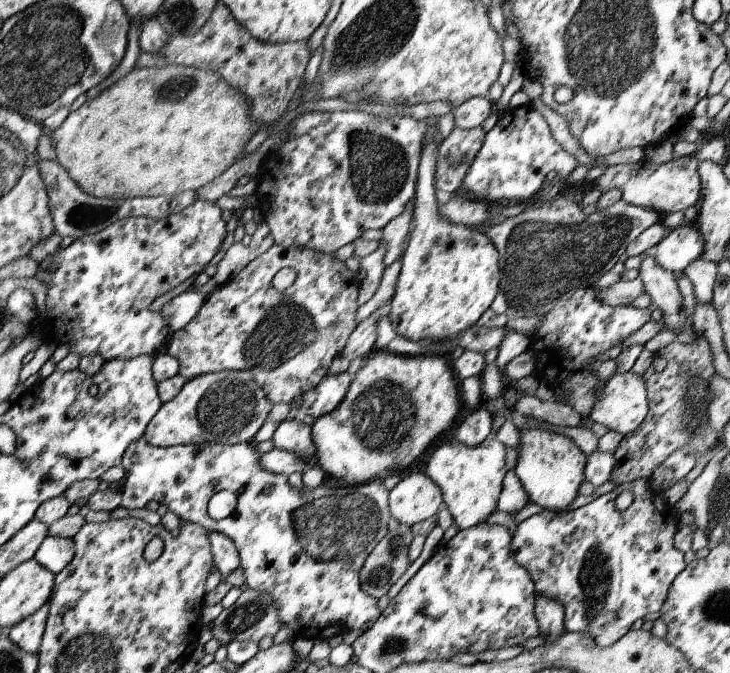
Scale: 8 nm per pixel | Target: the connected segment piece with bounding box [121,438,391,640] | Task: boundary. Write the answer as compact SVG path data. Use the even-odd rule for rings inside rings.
M142 438L138 442L134 442L131 446L128 446L127 452L124 453L123 461L121 462L122 468L126 471L126 482L121 490L122 502L121 505L128 509L140 509L146 507L146 504L150 500L156 500L158 504L164 504L168 506L170 512L174 512L178 518L186 520L186 522L199 523L206 530L212 530L212 532L220 532L224 536L231 538L236 545L236 550L240 555L240 568L244 570L244 578L248 586L258 592L264 592L272 598L272 604L280 616L280 622L282 626L290 628L296 636L310 636L312 639L330 639L338 634L347 634L352 630L363 630L366 632L369 628L374 626L376 619L380 618L381 611L378 607L378 599L368 596L362 588L360 588L360 570L368 558L368 554L376 548L386 532L388 532L388 520L390 520L391 514L389 509L389 491L382 484L382 480L376 479L366 482L366 484L343 486L336 488L336 486L326 486L326 482L320 484L318 488L309 490L304 485L302 488L292 488L288 483L288 477L285 474L274 474L268 472L264 468L260 468L260 454L256 450L254 442L243 442L242 444L229 445L228 443L213 443L209 442L204 445L178 445L168 448L152 446L151 443L146 442ZM266 488L271 488L269 493L265 493ZM222 490L230 490L236 495L236 506L230 516L223 518L222 520L214 520L208 516L208 505L215 492Z

